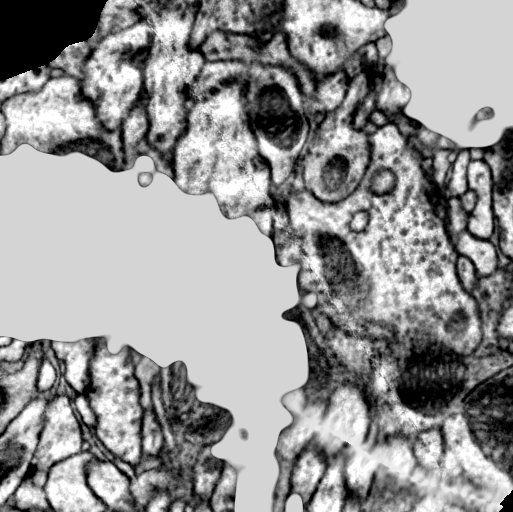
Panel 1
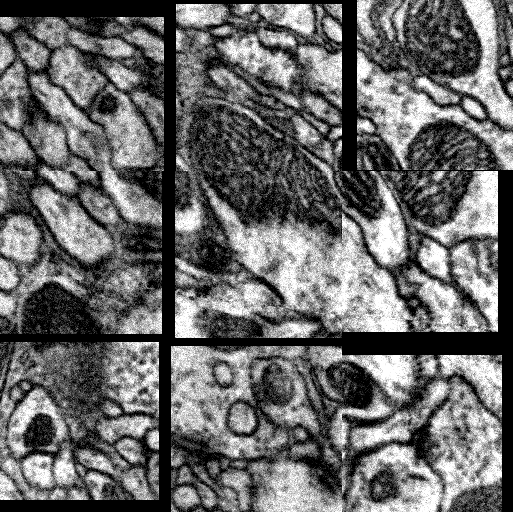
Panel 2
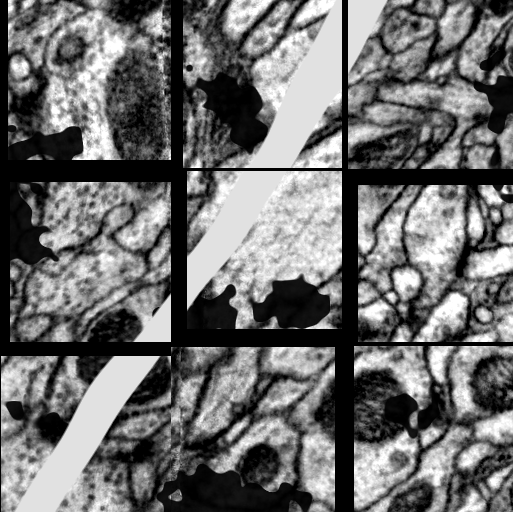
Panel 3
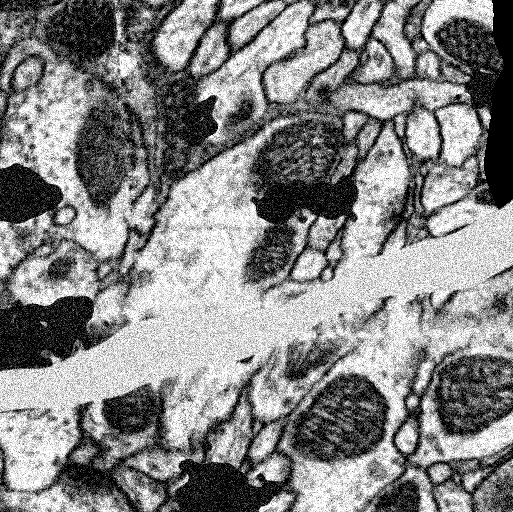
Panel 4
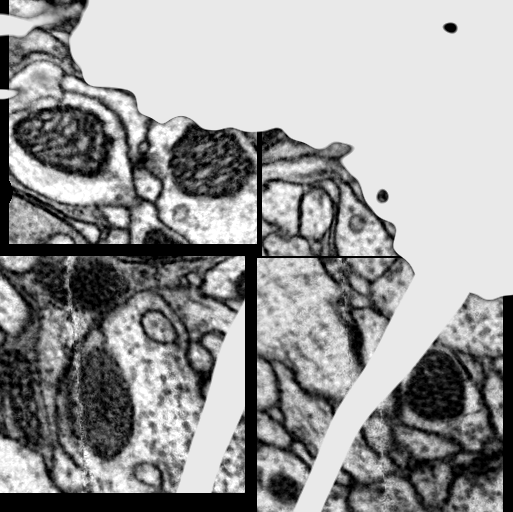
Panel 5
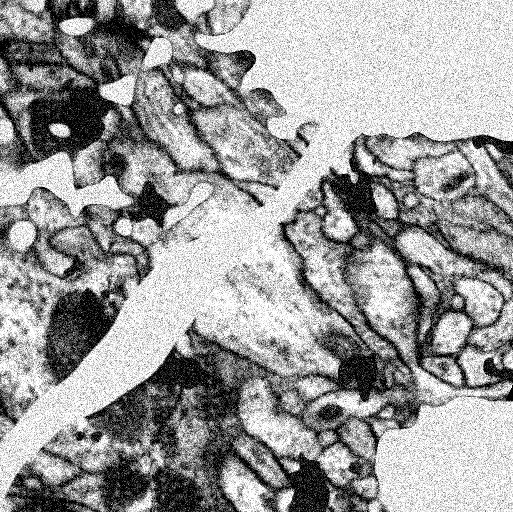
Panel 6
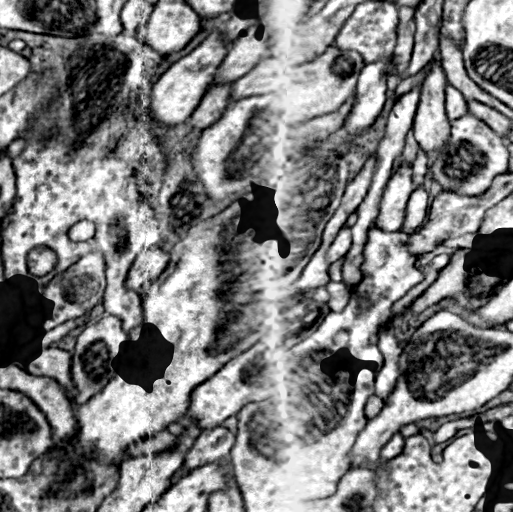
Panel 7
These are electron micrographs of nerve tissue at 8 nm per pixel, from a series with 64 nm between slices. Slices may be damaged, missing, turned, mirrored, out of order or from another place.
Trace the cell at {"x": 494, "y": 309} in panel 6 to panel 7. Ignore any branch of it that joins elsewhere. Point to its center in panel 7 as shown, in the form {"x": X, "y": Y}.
{"x": 452, "y": 215}

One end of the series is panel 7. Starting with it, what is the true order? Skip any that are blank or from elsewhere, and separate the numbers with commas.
7, 2, 1, 4, 5, 3, 6

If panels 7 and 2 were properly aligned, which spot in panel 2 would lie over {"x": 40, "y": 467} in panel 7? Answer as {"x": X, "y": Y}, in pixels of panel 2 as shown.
{"x": 439, "y": 457}

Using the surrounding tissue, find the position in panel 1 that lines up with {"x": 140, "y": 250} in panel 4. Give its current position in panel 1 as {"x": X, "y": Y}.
{"x": 275, "y": 226}

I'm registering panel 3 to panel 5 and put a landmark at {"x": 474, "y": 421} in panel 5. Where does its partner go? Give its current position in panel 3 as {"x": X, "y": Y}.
{"x": 70, "y": 387}

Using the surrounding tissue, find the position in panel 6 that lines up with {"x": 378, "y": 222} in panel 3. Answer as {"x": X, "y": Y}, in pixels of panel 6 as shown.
{"x": 315, "y": 283}

